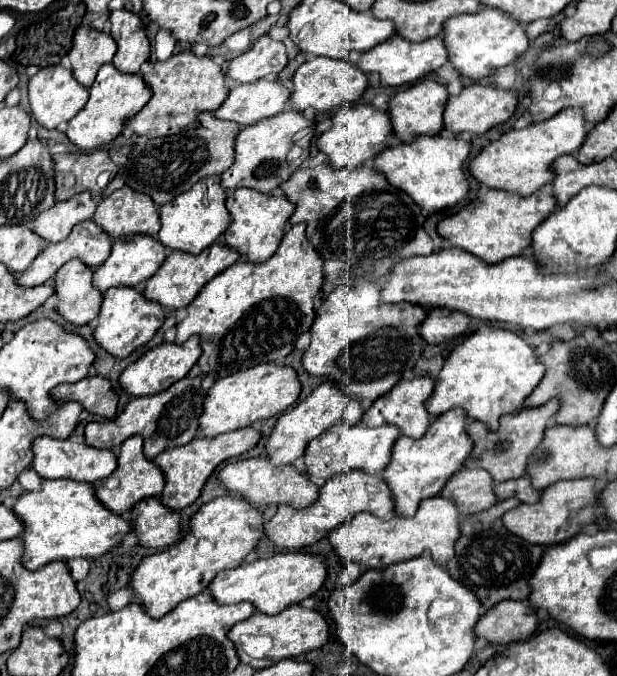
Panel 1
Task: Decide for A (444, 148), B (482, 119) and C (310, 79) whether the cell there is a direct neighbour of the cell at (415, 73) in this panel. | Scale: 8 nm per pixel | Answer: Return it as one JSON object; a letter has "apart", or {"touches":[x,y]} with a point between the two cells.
{"A":"apart","B":"apart","C":{"touches":[361,70]}}

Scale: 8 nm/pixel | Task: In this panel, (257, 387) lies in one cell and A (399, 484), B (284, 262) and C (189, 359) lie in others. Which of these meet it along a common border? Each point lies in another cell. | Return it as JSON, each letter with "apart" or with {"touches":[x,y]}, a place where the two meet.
{"A":"apart","B":{"touches":[256,365]},"C":"apart"}

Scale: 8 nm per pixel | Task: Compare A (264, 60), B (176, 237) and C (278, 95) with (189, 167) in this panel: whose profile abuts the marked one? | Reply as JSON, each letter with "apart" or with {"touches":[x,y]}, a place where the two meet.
{"A":"apart","B":{"touches":[189,188]},"C":{"touches":[226,120]}}

